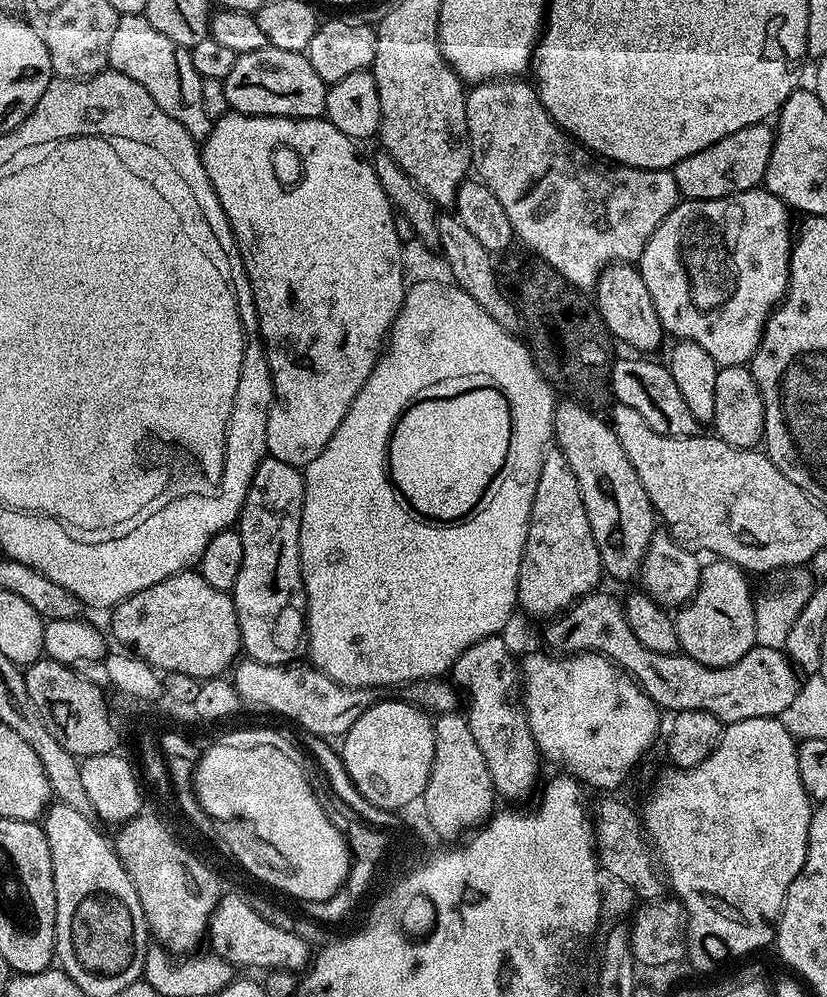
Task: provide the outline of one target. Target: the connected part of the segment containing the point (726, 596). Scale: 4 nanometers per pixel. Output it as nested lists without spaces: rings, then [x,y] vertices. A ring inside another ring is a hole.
[[[719,558],[711,562],[713,564],[705,563],[701,567],[698,590],[675,613],[674,619],[679,651],[702,662],[707,668],[721,668],[738,662],[738,658],[757,647],[756,602],[743,568]]]

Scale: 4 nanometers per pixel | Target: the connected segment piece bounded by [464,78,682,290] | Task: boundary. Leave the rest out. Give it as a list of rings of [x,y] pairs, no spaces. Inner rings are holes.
[[[497,78],[494,80],[485,80],[483,84],[473,84],[467,89],[464,97],[466,106],[466,118],[468,119],[468,141],[472,147],[472,168],[475,175],[483,180],[484,184],[502,202],[502,210],[506,210],[506,218],[510,218],[510,226],[515,239],[520,240],[535,254],[543,263],[552,267],[555,272],[562,274],[576,288],[581,290],[595,289],[596,280],[602,274],[604,268],[612,264],[621,262],[636,262],[644,253],[646,242],[658,230],[661,222],[674,211],[682,197],[678,186],[674,182],[674,174],[667,168],[631,168],[625,164],[611,163],[591,152],[583,144],[577,144],[568,133],[561,130],[550,118],[546,106],[542,106],[539,96],[536,95],[536,89],[531,83],[528,84],[524,78]]]

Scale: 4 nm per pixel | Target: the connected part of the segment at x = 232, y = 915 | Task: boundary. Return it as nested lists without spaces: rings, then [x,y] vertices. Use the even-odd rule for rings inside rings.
[[[221,895],[220,905],[212,916],[210,925],[211,951],[229,960],[237,969],[264,968],[263,970],[284,969],[300,974],[309,967],[314,956],[311,948],[296,932],[287,932],[276,924],[271,924],[252,904],[247,904],[240,896]]]

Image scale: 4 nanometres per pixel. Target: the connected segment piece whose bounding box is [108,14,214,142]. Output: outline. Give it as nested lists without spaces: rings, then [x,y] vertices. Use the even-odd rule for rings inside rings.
[[[143,14],[138,16],[121,16],[114,30],[114,38],[110,41],[108,68],[114,72],[126,74],[126,78],[134,78],[138,86],[142,86],[178,122],[193,140],[203,142],[212,132],[213,117],[208,117],[208,104],[204,101],[206,82],[194,70],[191,51],[177,48],[170,38],[166,38],[159,30],[150,26]]]

